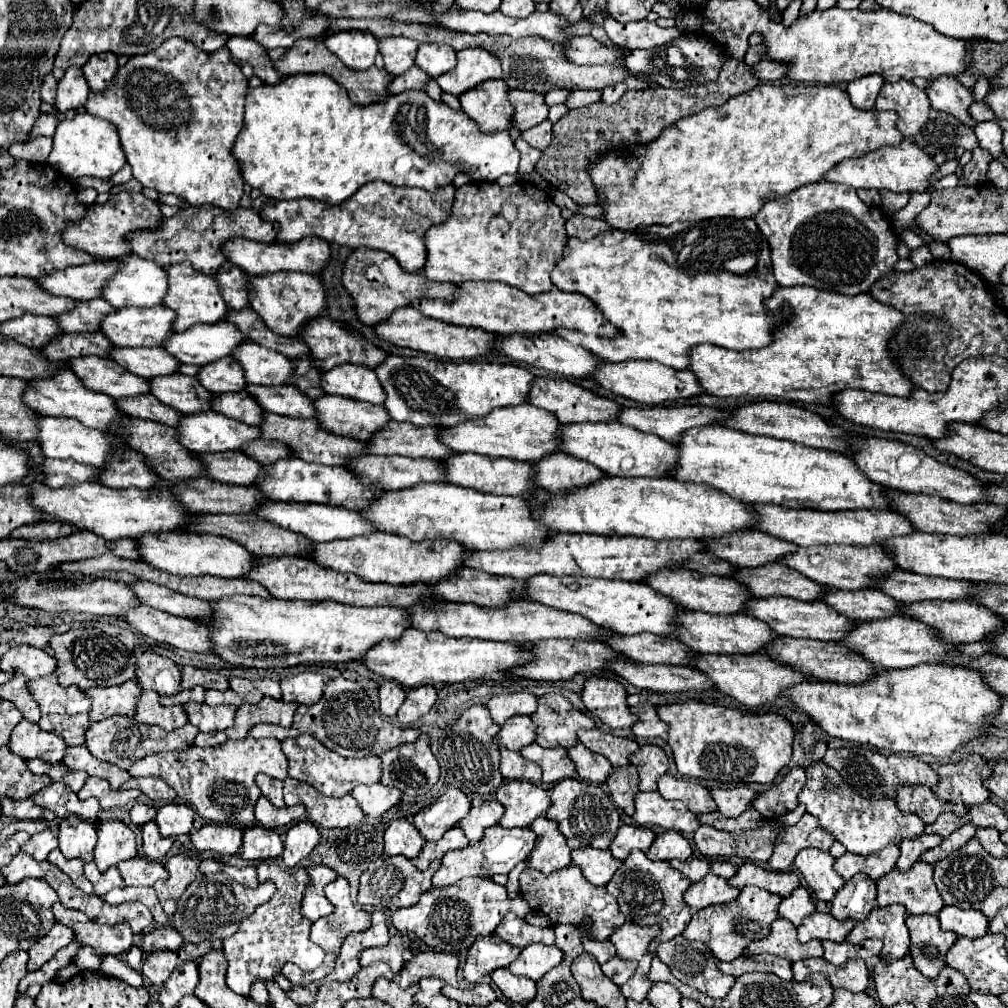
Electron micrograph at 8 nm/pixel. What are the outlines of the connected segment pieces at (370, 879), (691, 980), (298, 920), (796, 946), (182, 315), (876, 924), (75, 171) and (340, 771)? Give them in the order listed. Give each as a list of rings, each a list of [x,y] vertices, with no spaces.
[[[380,857],[368,865],[368,869],[360,877],[358,889],[358,903],[370,905],[380,911],[396,911],[400,907],[412,907],[418,903],[420,895],[426,893],[432,885],[432,869],[418,871],[416,865],[406,857]]]
[[[678,935],[678,937],[674,937],[674,939],[666,941],[666,943],[660,943],[660,945],[656,947],[656,957],[670,967],[670,973],[672,973],[676,979],[680,979],[684,985],[688,985],[688,987],[692,987],[692,989],[702,991],[704,995],[708,995],[708,997],[712,997],[712,999],[722,999],[722,997],[726,997],[726,993],[730,991],[730,987],[732,987],[734,981],[736,981],[734,977],[724,975],[724,973],[718,971],[718,967],[716,967],[718,959],[714,959],[712,953],[710,953],[702,943],[698,943],[698,941],[688,941],[688,939],[684,939],[682,935]]]
[[[264,861],[258,865],[258,881],[272,881],[276,885],[276,893],[268,903],[260,905],[250,917],[246,917],[232,937],[222,941],[222,951],[228,959],[226,983],[234,993],[240,995],[248,995],[256,977],[268,981],[274,977],[274,973],[280,973],[282,965],[288,961],[296,963],[302,971],[314,971],[324,961],[322,949],[318,949],[318,945],[308,939],[312,923],[300,915],[300,901],[310,881],[306,869],[300,867],[296,871],[284,871],[274,861]]]
[[[776,919],[770,927],[770,935],[758,941],[752,941],[746,951],[750,955],[778,955],[782,959],[788,961],[800,961],[800,959],[808,959],[808,957],[822,957],[822,943],[812,939],[808,943],[800,943],[796,939],[796,927],[786,921],[786,919]]]
[[[184,261],[182,265],[168,265],[166,273],[170,277],[170,293],[166,295],[164,305],[168,305],[170,309],[174,309],[178,313],[178,321],[174,323],[176,333],[182,333],[182,331],[186,331],[198,323],[214,325],[214,323],[228,319],[230,307],[226,305],[224,297],[220,293],[216,277],[210,277],[202,271],[196,271],[188,261]]]
[[[890,905],[884,909],[874,909],[866,921],[856,923],[846,941],[860,943],[864,939],[880,939],[884,943],[880,951],[882,961],[896,961],[908,953],[910,937],[906,929],[906,909],[902,905]]]
[[[78,113],[74,119],[64,119],[58,123],[54,135],[54,149],[48,157],[48,163],[70,179],[78,179],[86,175],[108,179],[126,165],[126,155],[120,145],[118,129],[110,121],[94,117],[90,113],[82,113],[82,115]]]
[[[296,735],[282,741],[282,751],[288,757],[288,773],[290,777],[304,781],[330,797],[344,797],[358,785],[372,785],[378,783],[382,777],[382,761],[380,757],[366,757],[366,759],[346,759],[338,753],[326,749],[316,737],[310,735]]]

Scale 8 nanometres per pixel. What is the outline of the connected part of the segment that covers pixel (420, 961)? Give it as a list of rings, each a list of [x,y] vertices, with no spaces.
[[[436,951],[414,953],[412,959],[408,963],[404,963],[404,967],[398,975],[398,985],[402,989],[408,989],[408,985],[414,985],[424,977],[436,977],[452,987],[458,987],[456,969],[458,969],[456,955],[436,953]]]

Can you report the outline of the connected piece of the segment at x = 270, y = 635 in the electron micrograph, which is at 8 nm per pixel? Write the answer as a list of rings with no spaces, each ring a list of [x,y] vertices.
[[[234,595],[234,597],[226,597],[226,599],[214,603],[214,621],[206,623],[206,625],[212,627],[212,641],[216,645],[214,653],[220,655],[224,661],[234,663],[234,665],[244,665],[244,667],[258,667],[258,669],[284,669],[284,667],[294,667],[294,665],[300,665],[300,663],[348,663],[348,661],[358,661],[360,657],[364,657],[368,653],[368,649],[372,649],[380,641],[400,639],[402,633],[412,627],[412,621],[410,621],[410,615],[406,613],[406,609],[400,609],[400,607],[354,607],[354,605],[344,605],[344,603],[338,603],[338,601],[282,601],[282,599],[260,599],[260,597],[248,597],[248,595]]]

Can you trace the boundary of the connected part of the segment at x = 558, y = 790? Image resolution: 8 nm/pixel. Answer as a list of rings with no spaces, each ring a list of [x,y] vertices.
[[[564,779],[556,783],[552,789],[552,805],[546,811],[546,817],[558,823],[558,829],[566,837],[570,849],[608,849],[620,827],[620,815],[614,807],[614,801],[610,801],[610,793],[602,785],[578,779]]]

